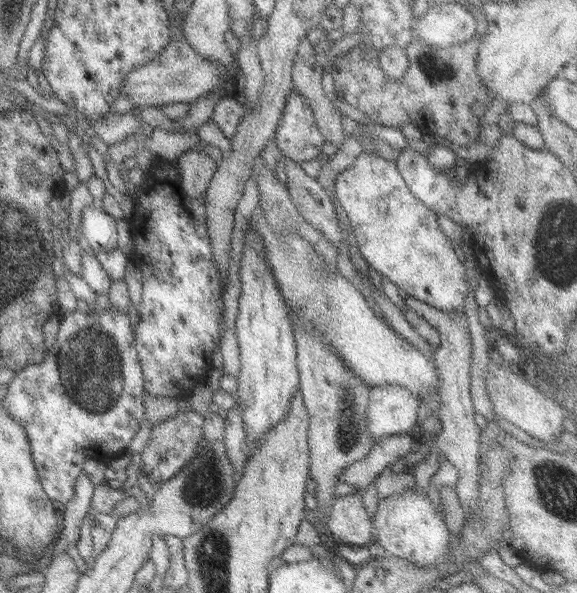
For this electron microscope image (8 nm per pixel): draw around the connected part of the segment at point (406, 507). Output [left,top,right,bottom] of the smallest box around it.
[372,486,451,568]

